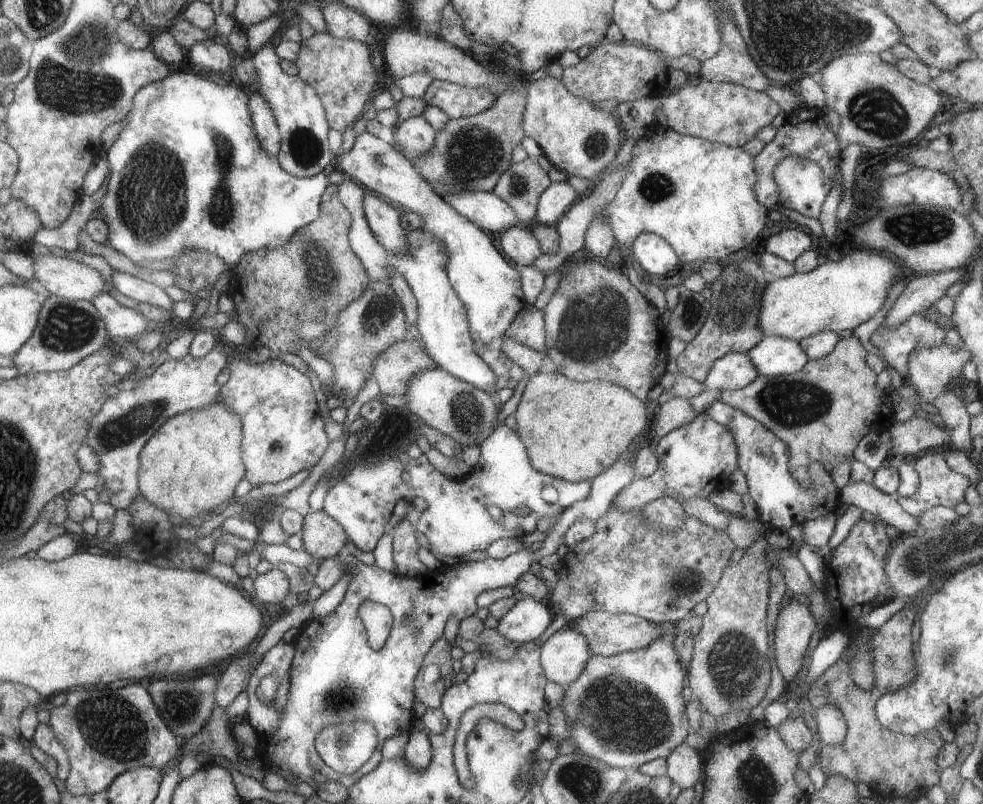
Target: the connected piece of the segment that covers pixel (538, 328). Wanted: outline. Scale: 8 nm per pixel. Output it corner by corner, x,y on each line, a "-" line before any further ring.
526,306
510,323
504,334
506,339
525,344
545,354
545,316
534,306

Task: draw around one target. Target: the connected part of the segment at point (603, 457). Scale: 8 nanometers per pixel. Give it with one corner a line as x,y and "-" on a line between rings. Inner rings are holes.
558,371
549,373
538,372
529,378
526,386
523,388
521,399
515,410
515,417
515,431
519,434
520,440
522,440
527,448
530,464
541,473
546,473
547,475
552,475
553,477
571,483
596,479
598,475
602,474
608,467
612,467
613,464
621,458
622,454
629,448
633,440
636,439
638,435
641,435
642,430
648,426
648,412
646,412
646,406
644,406
641,400
638,400
637,396
634,396
634,393
628,392
628,390
621,386
604,381
573,381

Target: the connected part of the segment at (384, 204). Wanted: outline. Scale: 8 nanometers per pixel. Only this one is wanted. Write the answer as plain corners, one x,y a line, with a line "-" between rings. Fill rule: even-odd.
367,192
362,199
363,211
376,240
389,254
400,252
407,243
408,232
402,228
402,211
375,193

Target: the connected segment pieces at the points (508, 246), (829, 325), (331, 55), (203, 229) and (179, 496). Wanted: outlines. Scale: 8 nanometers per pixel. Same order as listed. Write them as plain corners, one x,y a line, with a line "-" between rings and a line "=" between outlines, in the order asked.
523,227
509,228
498,236
498,248
506,252
512,263
520,266
530,265
543,253
534,235
=
854,248
840,262
828,260
812,272
775,278
761,296
759,329
765,337
777,336
798,343
821,332
850,332
870,320
882,308
886,292
900,274
894,259
870,250
=
319,32
300,42
297,59
297,77
309,84
322,101
328,124
343,133
362,117
371,104
376,71
371,63
371,48
366,42
337,39
330,33
=
173,69
173,72
165,79
147,84
137,92
133,108
128,116
128,124
107,150
110,180
108,180
105,196
101,200
101,206
97,209
109,230
106,246
124,254
134,264
141,263
144,267
156,260
164,260
166,257
177,259
183,254
183,251
193,249
221,257
231,270
237,266
242,256
249,252
281,249
301,228
308,226
320,216
320,197
330,184
329,178
323,172
313,177
292,176
285,171
277,156
266,152
253,124
249,108
251,96
252,92
244,86
242,88
240,86
220,86
220,83
216,81
202,78
202,75
196,73
196,70
186,71
184,69
178,71
=
222,402
200,411
186,411
173,416
159,428
141,451
141,466
137,472
140,494
175,519
184,521
185,518
196,516
202,519
202,514
230,500
234,496
236,484
244,478
244,461
241,455
242,427
241,418
227,409

